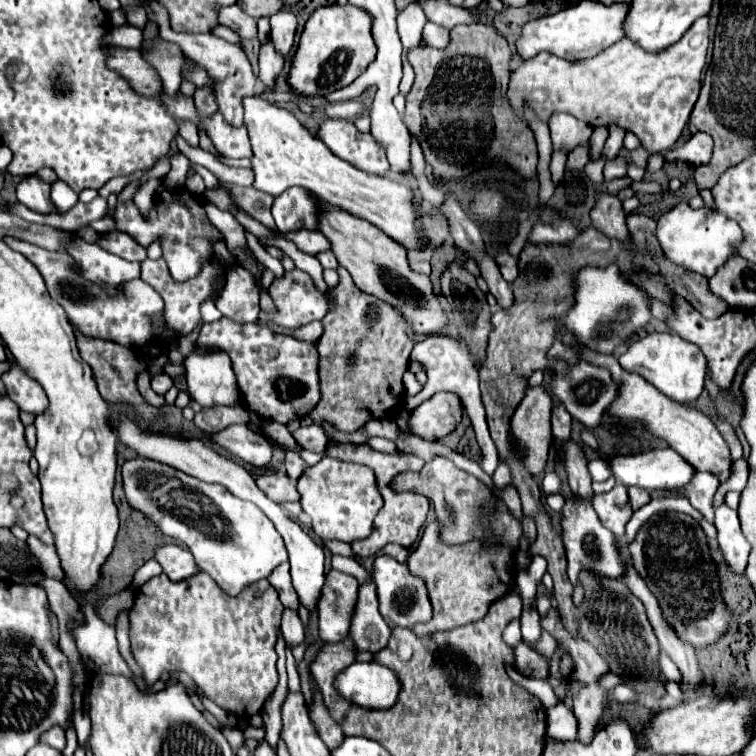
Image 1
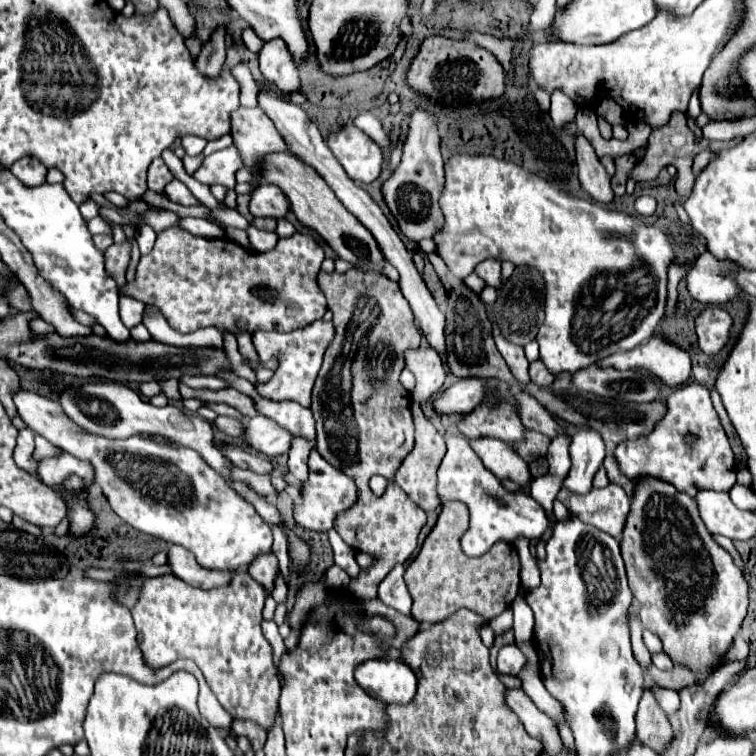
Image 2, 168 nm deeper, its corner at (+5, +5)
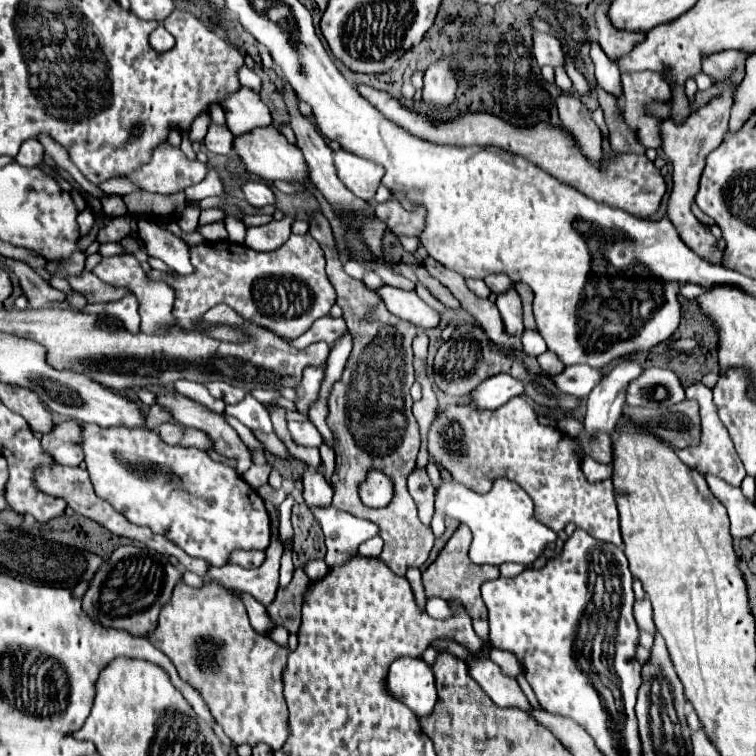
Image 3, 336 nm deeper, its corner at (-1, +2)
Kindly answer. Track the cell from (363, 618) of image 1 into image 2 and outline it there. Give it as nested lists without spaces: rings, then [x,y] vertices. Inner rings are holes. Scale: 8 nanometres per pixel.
[[[335,529],[329,530],[328,536],[333,550],[334,563],[344,568],[350,577],[356,578],[361,569],[356,562],[355,551],[343,541]]]

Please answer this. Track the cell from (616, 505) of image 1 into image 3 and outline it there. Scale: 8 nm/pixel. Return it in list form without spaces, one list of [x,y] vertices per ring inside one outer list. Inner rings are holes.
[[[523,396],[511,398],[497,410],[477,410],[471,404],[441,410],[429,430],[429,456],[469,488],[475,480],[491,484],[493,478],[501,476],[517,482],[535,502],[535,518],[555,532],[563,530],[567,522],[575,522],[591,536],[623,546],[613,482],[589,484],[581,472],[573,438],[541,426]]]

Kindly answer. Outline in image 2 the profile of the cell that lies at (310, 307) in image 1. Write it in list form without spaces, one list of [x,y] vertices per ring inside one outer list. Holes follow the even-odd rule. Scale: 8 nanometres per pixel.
[[[171,227],[157,235],[153,251],[139,259],[135,279],[127,281],[119,295],[157,305],[179,333],[203,327],[217,327],[233,335],[243,331],[249,335],[255,331],[291,333],[323,319],[327,311],[325,295],[317,285],[323,259],[321,243],[299,231],[279,239],[271,251],[253,253],[227,237],[205,239]]]

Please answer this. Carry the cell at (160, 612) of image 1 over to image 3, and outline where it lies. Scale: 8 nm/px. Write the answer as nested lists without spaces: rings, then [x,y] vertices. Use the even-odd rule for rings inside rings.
[[[179,582],[173,590],[171,600],[161,608],[157,626],[149,630],[149,642],[165,652],[175,664],[179,676],[195,686],[205,698],[211,714],[223,726],[225,734],[235,746],[249,744],[255,746],[265,742],[273,750],[279,750],[287,738],[287,706],[281,686],[281,668],[285,666],[287,648],[271,640],[269,636],[257,634],[249,624],[247,610],[239,596],[231,594],[223,586],[201,586],[193,588]]]

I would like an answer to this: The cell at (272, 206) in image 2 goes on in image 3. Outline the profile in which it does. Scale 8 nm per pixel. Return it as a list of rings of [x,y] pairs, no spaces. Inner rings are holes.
[[[245,180],[243,184],[243,194],[245,194],[245,200],[255,206],[255,208],[261,208],[261,206],[269,206],[269,204],[275,204],[275,194],[273,190],[261,182],[261,180]]]

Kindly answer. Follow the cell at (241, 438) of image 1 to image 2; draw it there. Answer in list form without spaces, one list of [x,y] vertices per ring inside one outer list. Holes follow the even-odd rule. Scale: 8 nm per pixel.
[[[257,415],[247,421],[245,435],[243,439],[253,447],[255,451],[267,455],[267,457],[277,457],[289,451],[293,433],[287,431],[285,427],[279,427],[273,419],[265,415]]]

